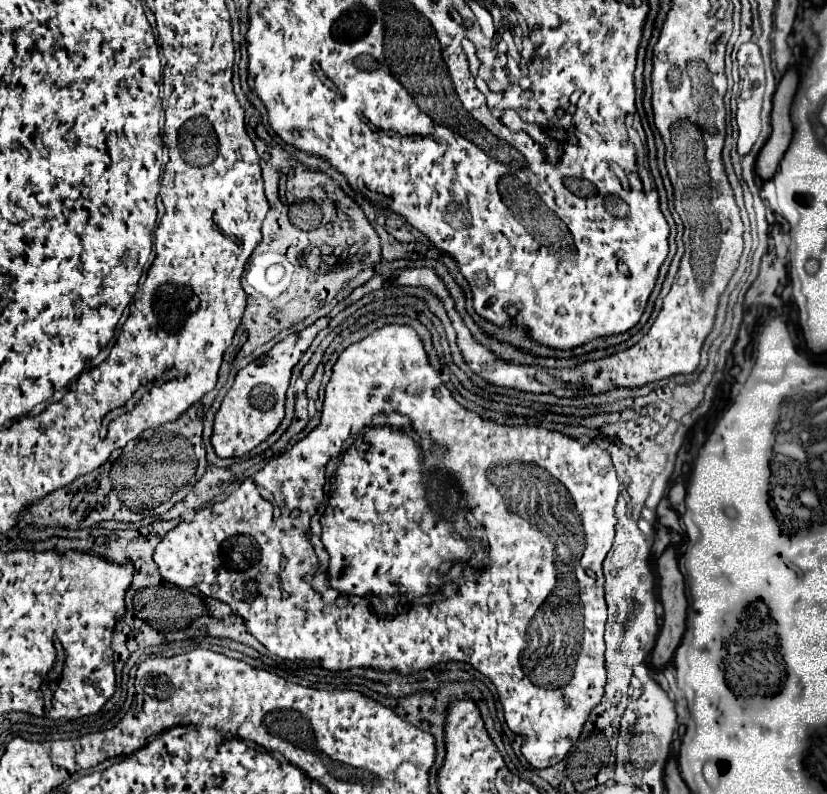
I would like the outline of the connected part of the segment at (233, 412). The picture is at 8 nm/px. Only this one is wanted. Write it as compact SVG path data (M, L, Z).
M375 276L353 290L353 294L349 298L345 298L343 302L339 302L329 316L319 318L313 326L305 328L299 334L291 334L287 340L279 342L275 346L273 352L269 352L269 360L261 358L255 362L249 362L245 368L241 368L235 376L233 386L229 388L229 392L223 398L221 408L215 414L215 428L213 428L213 436L211 436L211 444L217 452L219 458L233 458L233 456L243 456L247 452L251 452L255 446L259 446L265 438L269 438L281 424L283 416L285 416L285 392L291 380L291 370L293 366L299 362L299 358L303 356L303 352L311 346L313 338L329 326L331 318L337 316L337 310L345 310L347 306L351 306L353 302L357 302L359 298L363 298L365 294L375 290Z

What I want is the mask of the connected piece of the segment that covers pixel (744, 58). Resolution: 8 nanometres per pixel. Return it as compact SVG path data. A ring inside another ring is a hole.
M753 42L741 44L737 52L739 62L739 94L737 94L737 126L739 126L739 154L745 156L761 132L761 102L765 92L765 68L761 50Z

